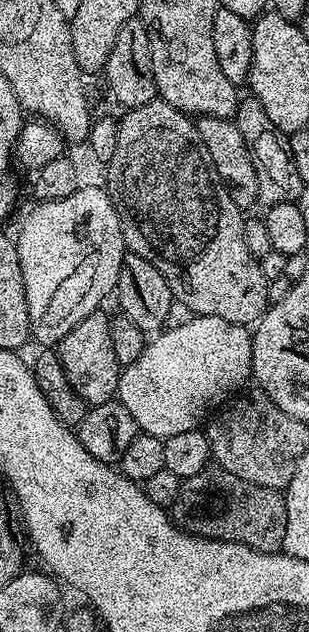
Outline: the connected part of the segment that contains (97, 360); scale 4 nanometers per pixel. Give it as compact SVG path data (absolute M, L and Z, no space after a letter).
M104 311L86 315L70 335L66 335L55 346L60 356L62 371L66 371L66 379L70 379L70 387L74 387L84 404L91 407L113 400L120 389L120 373L122 366L114 359L114 347L110 340L110 317Z

